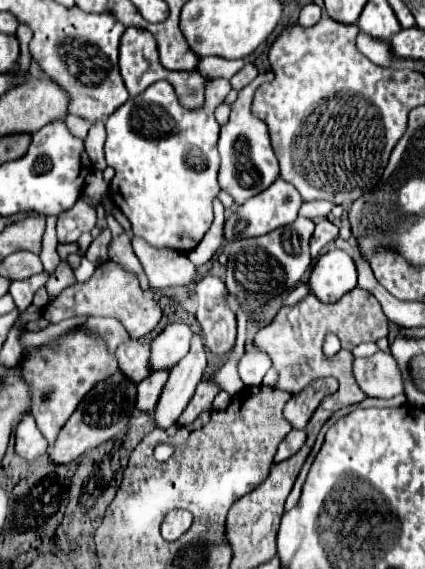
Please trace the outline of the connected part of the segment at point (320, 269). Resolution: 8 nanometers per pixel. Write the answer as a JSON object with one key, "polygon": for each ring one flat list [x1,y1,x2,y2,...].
{"polygon":[[335,240,333,250,325,252,313,266,309,276,309,292,321,302,337,302,343,294,357,286,355,262,347,252,353,252,351,240]]}

